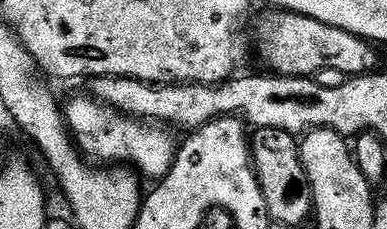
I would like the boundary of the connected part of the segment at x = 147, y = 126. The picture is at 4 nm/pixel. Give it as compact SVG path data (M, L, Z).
M89 94L74 96L64 104L66 127L74 137L79 152L94 162L125 162L143 177L160 178L169 170L176 151L176 136L169 127L136 116L127 116L95 100Z

